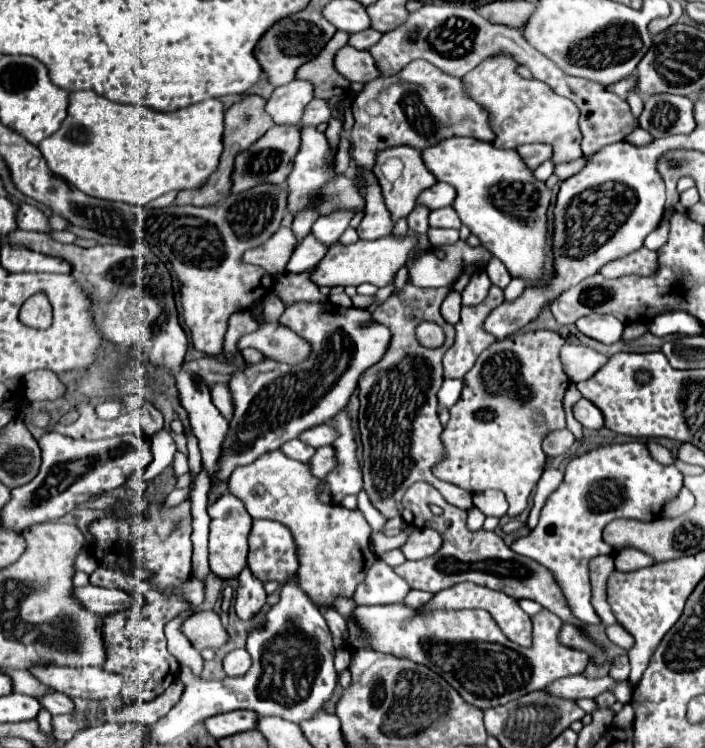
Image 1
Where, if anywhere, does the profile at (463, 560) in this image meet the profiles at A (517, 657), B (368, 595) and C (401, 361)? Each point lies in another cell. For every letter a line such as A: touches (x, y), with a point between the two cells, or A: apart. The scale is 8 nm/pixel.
A: touches (554, 614)
B: touches (401, 577)
C: touches (435, 489)

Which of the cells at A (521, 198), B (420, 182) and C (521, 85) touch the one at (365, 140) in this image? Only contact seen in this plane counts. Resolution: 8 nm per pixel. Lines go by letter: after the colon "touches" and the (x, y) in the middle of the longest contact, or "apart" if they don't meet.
A: touches (458, 135)
B: touches (390, 147)
C: touches (481, 107)

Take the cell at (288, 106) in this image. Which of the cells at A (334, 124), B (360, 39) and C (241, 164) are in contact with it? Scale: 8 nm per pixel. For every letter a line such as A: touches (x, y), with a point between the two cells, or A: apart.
A: apart
B: apart
C: touches (286, 124)

